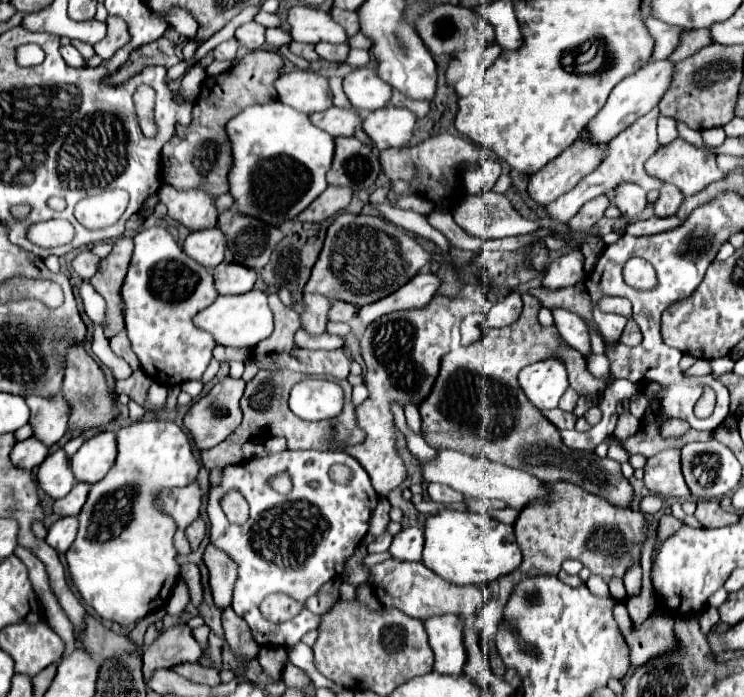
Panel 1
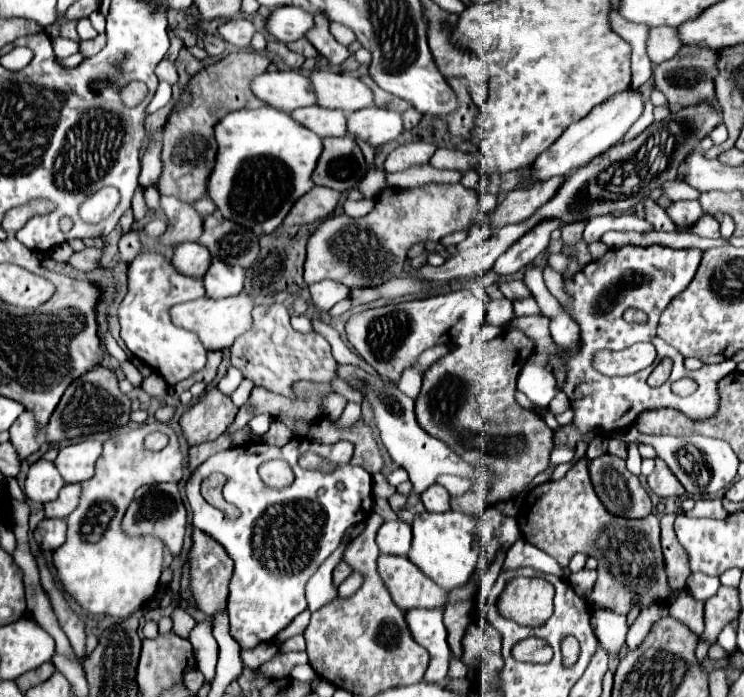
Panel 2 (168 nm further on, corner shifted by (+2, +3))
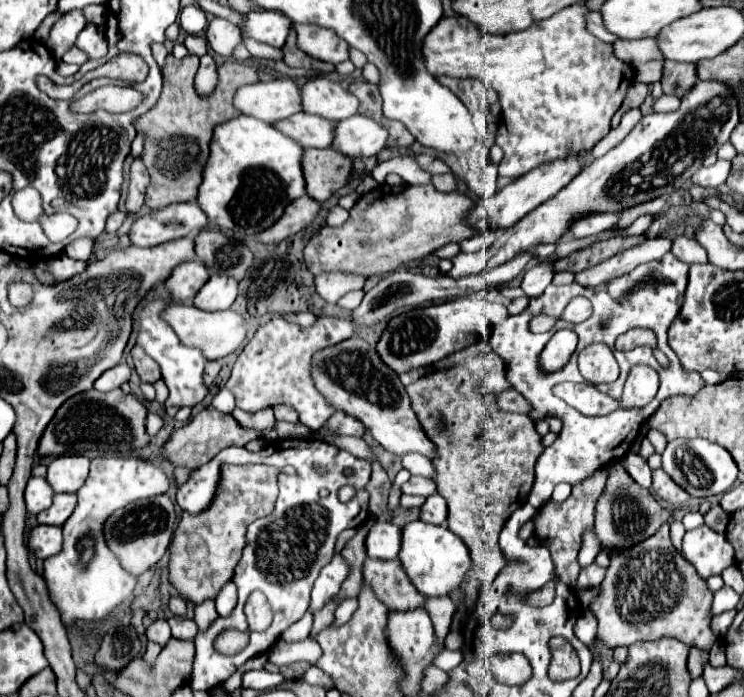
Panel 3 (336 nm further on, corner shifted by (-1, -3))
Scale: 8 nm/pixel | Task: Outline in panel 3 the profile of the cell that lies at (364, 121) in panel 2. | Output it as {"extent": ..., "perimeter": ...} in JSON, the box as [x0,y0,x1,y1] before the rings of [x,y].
{"extent":[333,115,387,159],"perimeter":[[[351,115],[335,125],[335,141],[333,149],[355,159],[355,157],[373,157],[377,155],[387,141],[387,131],[383,125],[373,121],[371,117]]]}

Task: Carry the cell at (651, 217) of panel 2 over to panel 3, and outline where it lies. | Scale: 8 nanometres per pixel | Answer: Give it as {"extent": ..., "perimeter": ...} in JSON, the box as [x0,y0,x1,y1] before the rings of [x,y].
{"extent":[671,235,709,265],"perimeter":[[[679,235],[679,237],[675,237],[673,239],[673,249],[671,249],[671,253],[679,259],[679,261],[683,261],[683,263],[687,263],[687,265],[693,265],[693,263],[709,263],[709,257],[707,257],[707,251],[695,241],[695,239],[687,239],[687,237],[683,237],[683,235]]]}

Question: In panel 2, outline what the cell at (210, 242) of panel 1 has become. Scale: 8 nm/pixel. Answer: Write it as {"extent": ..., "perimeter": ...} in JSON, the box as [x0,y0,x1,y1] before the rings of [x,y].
{"extent":[172,241,212,277],"perimeter":[[[198,241],[180,243],[172,257],[174,267],[178,271],[184,271],[184,275],[188,277],[202,277],[208,271],[210,261],[212,261],[210,251]]]}

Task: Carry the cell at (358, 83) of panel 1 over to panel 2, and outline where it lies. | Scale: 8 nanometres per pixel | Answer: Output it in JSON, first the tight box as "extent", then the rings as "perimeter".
{"extent":[310,71,374,113],"perimeter":[[[312,71],[310,81],[320,107],[334,107],[352,113],[374,105],[372,89],[368,89],[366,83],[362,83],[362,79],[352,73]]]}

